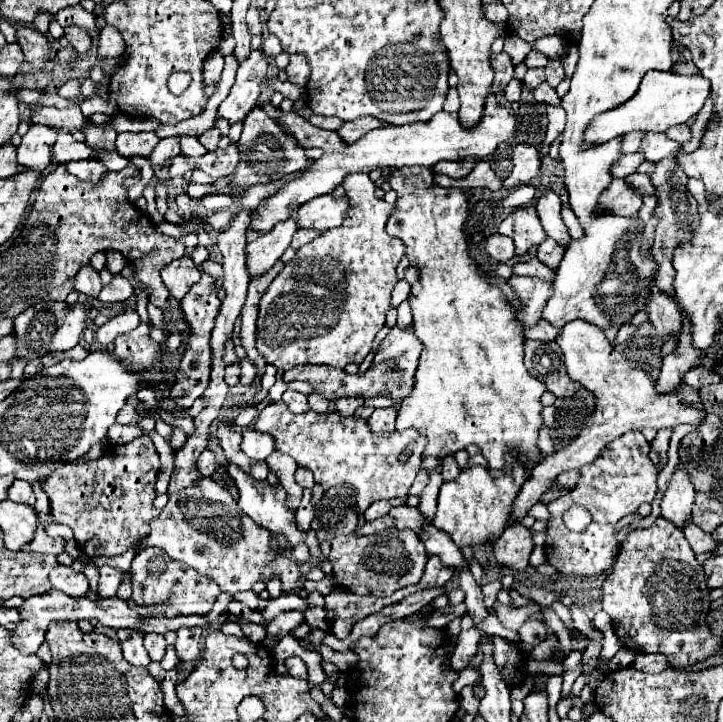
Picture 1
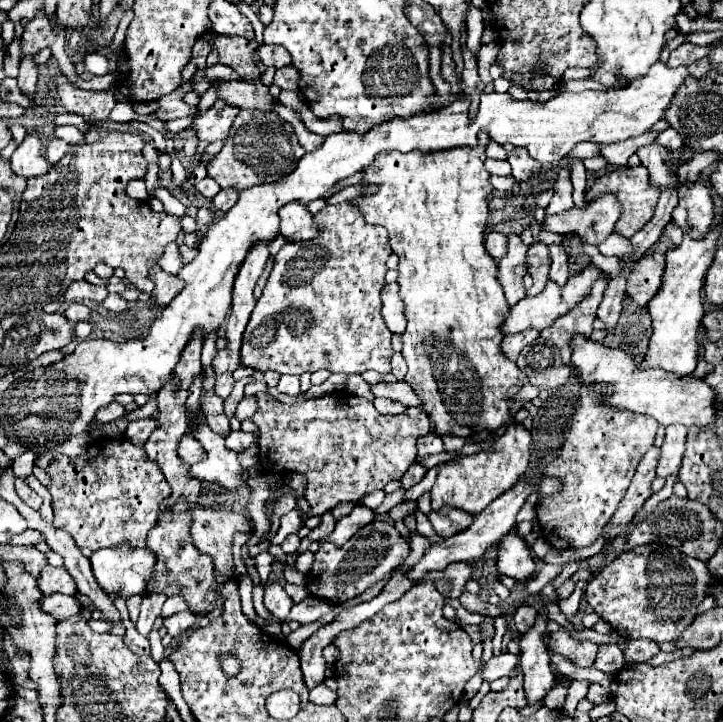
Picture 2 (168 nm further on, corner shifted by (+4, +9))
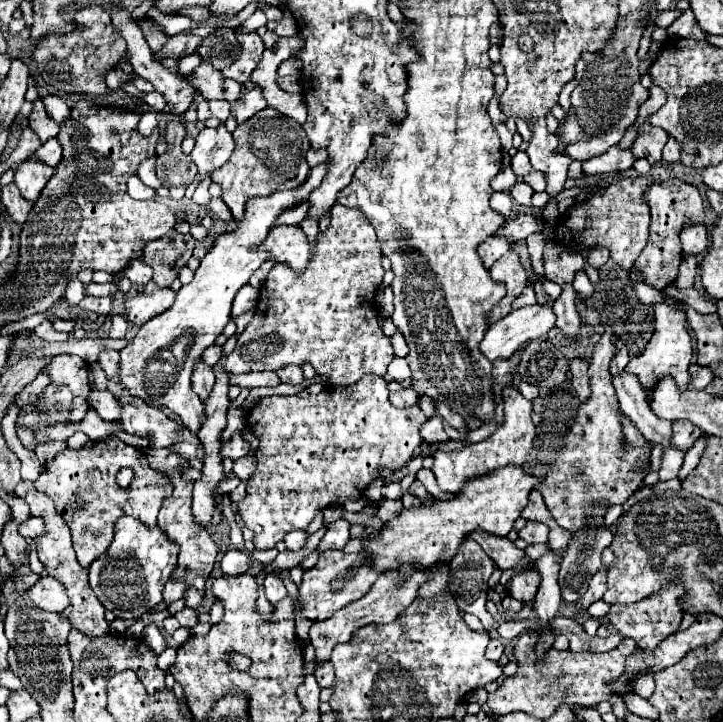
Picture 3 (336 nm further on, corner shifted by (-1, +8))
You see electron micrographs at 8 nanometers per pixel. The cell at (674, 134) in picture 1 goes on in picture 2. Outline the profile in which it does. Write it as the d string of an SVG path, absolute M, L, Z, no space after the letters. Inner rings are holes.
M667 128L665 132L661 132L661 134L657 136L657 142L659 142L661 146L669 148L669 150L679 150L679 148L683 146L681 136L679 136L677 132L673 132L673 128Z

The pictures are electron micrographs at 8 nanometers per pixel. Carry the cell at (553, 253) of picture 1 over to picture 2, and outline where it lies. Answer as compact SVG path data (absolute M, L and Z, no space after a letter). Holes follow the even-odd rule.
M559 244L549 246L549 254L553 258L549 280L553 280L557 286L565 286L565 282L569 280L569 262L567 262L567 254L565 254L563 246L559 246Z

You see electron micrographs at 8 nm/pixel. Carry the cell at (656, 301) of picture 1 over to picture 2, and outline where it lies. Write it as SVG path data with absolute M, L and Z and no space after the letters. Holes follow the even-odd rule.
M659 238L655 252L633 264L627 276L625 294L639 306L647 306L647 302L655 296L657 286L661 284L661 272L665 270L665 252L671 248L675 248L675 244L669 238Z

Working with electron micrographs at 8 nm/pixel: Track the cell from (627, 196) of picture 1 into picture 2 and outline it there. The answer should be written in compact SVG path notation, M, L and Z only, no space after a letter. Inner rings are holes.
M605 194L599 196L597 202L589 202L585 210L573 208L563 214L545 216L543 222L539 222L539 228L559 234L575 232L585 244L599 246L611 234L617 218L619 218L619 204L613 196Z

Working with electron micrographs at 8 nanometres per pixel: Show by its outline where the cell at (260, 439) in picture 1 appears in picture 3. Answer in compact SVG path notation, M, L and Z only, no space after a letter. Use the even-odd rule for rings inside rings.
M236 433L236 435L230 439L230 443L226 443L226 445L222 447L222 457L240 459L240 457L244 457L248 451L250 451L250 443L244 441L244 439L240 437L240 433Z

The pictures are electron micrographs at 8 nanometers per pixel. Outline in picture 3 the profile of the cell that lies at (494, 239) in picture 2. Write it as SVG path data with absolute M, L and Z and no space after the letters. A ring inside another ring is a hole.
M492 235L492 237L488 237L488 239L478 247L478 255L480 255L482 263L490 269L508 249L510 249L510 243L508 243L506 237L502 237L502 235Z

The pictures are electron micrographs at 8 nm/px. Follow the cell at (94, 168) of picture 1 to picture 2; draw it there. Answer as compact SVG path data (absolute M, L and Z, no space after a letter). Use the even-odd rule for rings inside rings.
M51 138L47 144L45 144L45 160L49 164L55 164L65 152L67 152L67 142L59 140L59 138Z

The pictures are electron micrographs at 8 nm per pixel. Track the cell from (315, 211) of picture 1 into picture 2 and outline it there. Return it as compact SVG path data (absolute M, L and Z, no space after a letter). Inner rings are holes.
M285 204L279 212L279 234L285 236L289 242L307 242L319 236L317 226L313 224L313 214L307 210L305 204Z

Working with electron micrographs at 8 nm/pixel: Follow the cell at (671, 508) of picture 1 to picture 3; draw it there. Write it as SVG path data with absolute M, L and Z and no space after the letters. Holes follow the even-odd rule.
M674 421L672 423L672 437L670 437L670 445L678 447L678 449L690 449L694 445L694 441L702 435L702 431L692 425L690 421Z

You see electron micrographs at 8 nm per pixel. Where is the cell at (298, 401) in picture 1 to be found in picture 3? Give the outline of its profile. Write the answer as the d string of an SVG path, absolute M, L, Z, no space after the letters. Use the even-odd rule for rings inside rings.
M288 365L280 371L276 371L278 377L282 379L282 383L290 383L290 385L302 385L304 377L302 377L302 369L298 365Z

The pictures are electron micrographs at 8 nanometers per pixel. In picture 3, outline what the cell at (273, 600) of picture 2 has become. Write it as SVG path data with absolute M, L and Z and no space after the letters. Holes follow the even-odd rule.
M266 575L264 577L264 589L266 589L266 597L272 605L276 605L278 601L282 601L282 597L288 595L286 587L278 575Z

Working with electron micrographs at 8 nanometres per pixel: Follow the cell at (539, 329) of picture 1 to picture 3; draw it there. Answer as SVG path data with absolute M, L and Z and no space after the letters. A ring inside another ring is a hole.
M582 357L570 359L570 373L572 373L572 385L574 385L576 393L580 395L580 399L584 401L590 395L590 389L588 389L588 359L582 359Z

